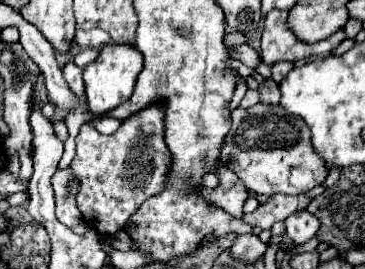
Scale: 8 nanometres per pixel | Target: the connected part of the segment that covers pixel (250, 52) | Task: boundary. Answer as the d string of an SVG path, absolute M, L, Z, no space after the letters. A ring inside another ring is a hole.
M248 44L237 47L232 53L232 58L241 61L252 69L256 69L260 62L259 54Z

